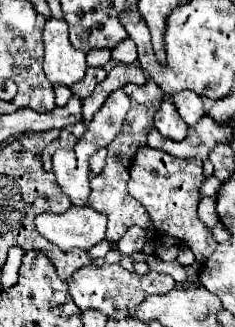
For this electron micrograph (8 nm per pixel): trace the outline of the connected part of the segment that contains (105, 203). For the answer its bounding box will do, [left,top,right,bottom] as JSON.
[87,80,163,242]

